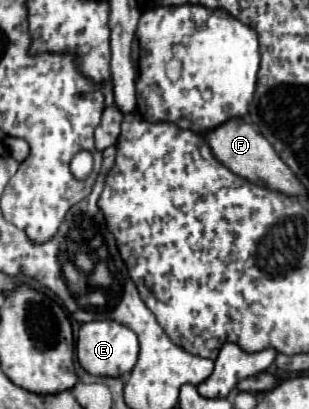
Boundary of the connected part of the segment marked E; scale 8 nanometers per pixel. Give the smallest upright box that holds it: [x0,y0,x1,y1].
[76,321,138,377]

